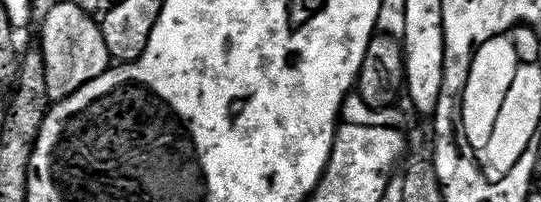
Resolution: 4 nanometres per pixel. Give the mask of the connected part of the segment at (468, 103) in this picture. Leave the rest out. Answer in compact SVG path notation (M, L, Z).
M508 34L493 37L491 41L485 42L472 59L467 88L464 89L461 98L459 116L462 119L465 135L475 141L478 150L483 151L487 147L490 133L492 133L493 120L503 107L506 92L513 89L516 71L520 64L515 42Z

